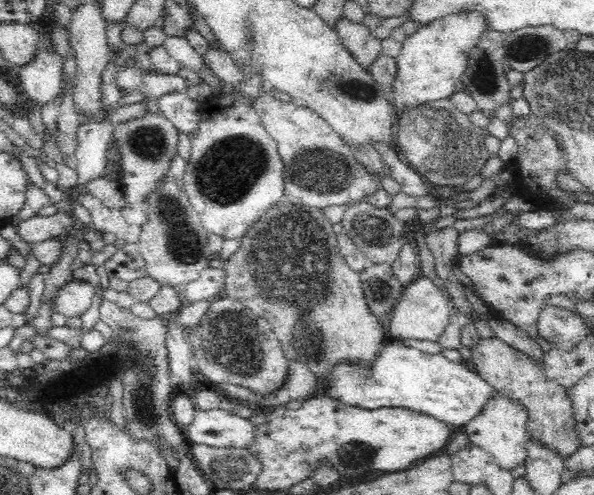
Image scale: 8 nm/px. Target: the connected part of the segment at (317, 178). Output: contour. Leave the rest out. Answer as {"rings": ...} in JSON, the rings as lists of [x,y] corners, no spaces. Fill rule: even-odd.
{"rings":[[[268,89],[256,97],[251,105],[261,118],[262,126],[277,143],[277,150],[284,166],[284,197],[291,204],[304,204],[308,207],[324,209],[328,205],[364,202],[364,197],[378,193],[382,189],[380,175],[370,174],[350,152],[350,147],[336,134],[332,127],[318,113],[305,106],[280,101]]]}

